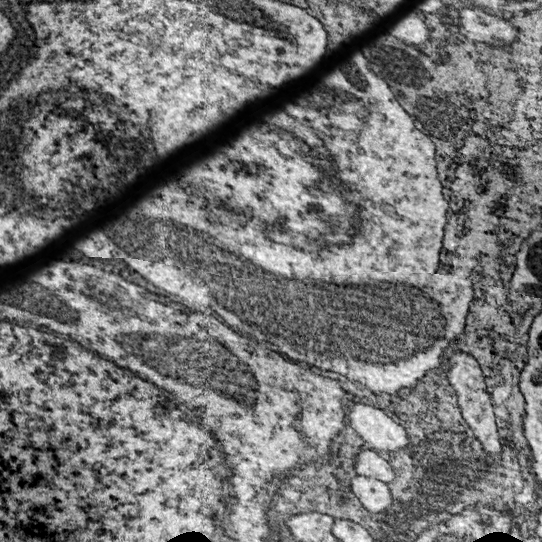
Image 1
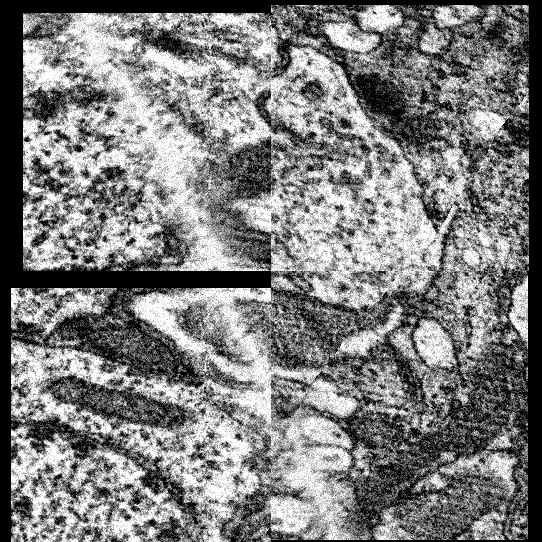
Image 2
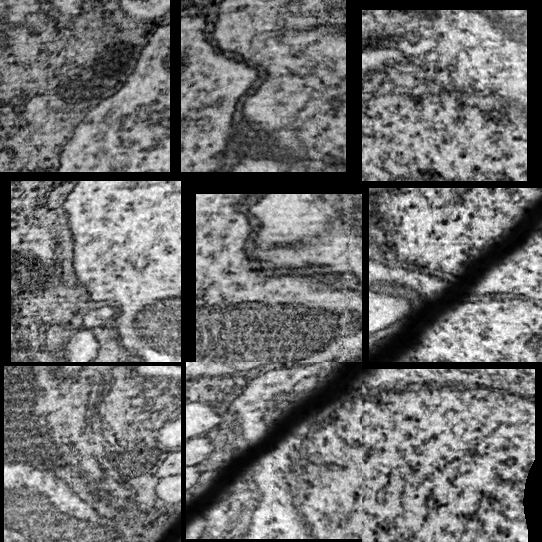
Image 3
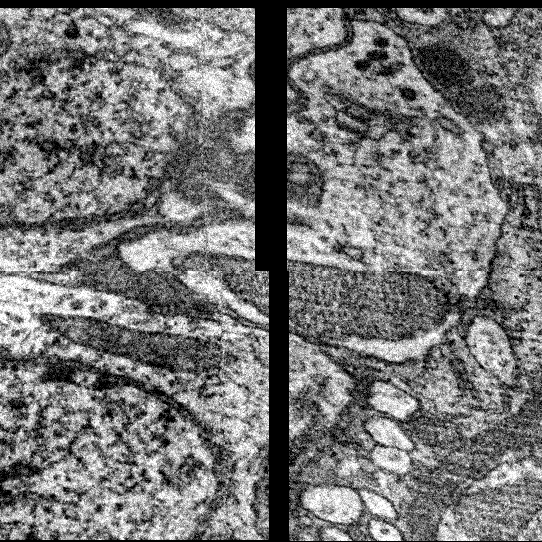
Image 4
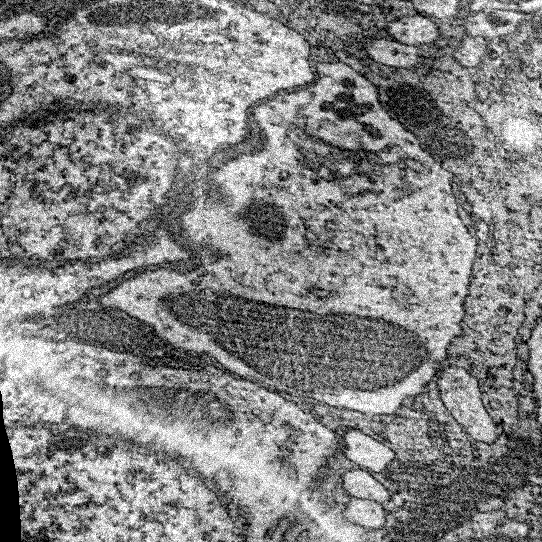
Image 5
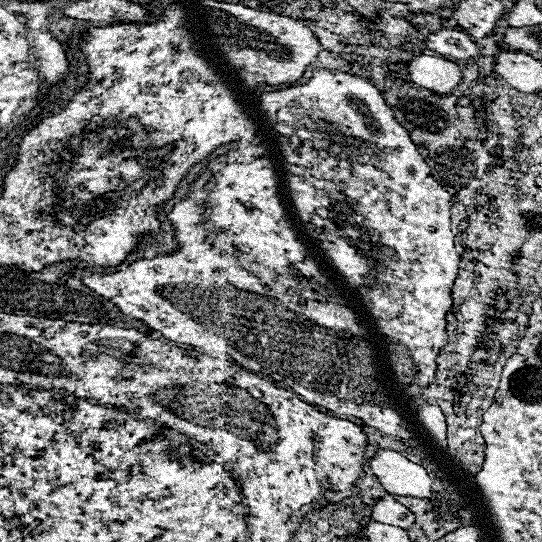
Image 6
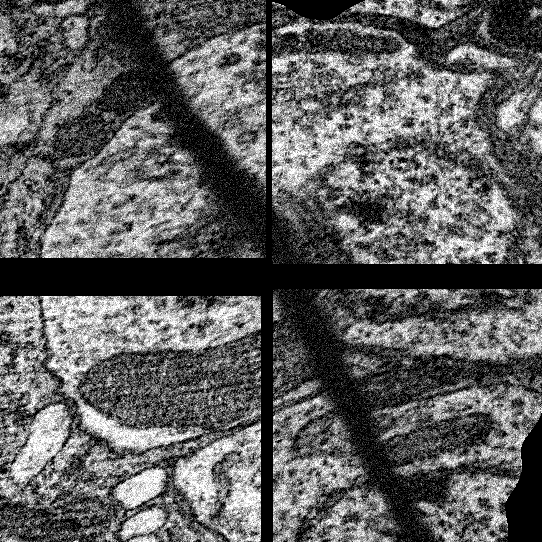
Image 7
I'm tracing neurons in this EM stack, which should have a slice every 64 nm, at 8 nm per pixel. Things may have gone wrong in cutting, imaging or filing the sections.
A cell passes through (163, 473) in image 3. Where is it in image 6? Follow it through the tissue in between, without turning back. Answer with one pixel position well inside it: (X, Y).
(388, 512)

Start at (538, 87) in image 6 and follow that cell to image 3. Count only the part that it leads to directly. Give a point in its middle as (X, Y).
(68, 1)

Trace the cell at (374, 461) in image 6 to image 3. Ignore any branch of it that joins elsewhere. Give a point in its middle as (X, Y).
(195, 418)

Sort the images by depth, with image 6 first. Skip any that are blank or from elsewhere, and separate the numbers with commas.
6, 1, 7, 5, 4, 2, 3

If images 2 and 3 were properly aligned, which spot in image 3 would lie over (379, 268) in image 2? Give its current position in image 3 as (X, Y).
(118, 244)

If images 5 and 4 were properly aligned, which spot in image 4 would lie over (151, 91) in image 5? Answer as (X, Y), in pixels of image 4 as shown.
(154, 49)

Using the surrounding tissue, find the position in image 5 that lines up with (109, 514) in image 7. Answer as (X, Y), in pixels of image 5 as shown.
(403, 482)

